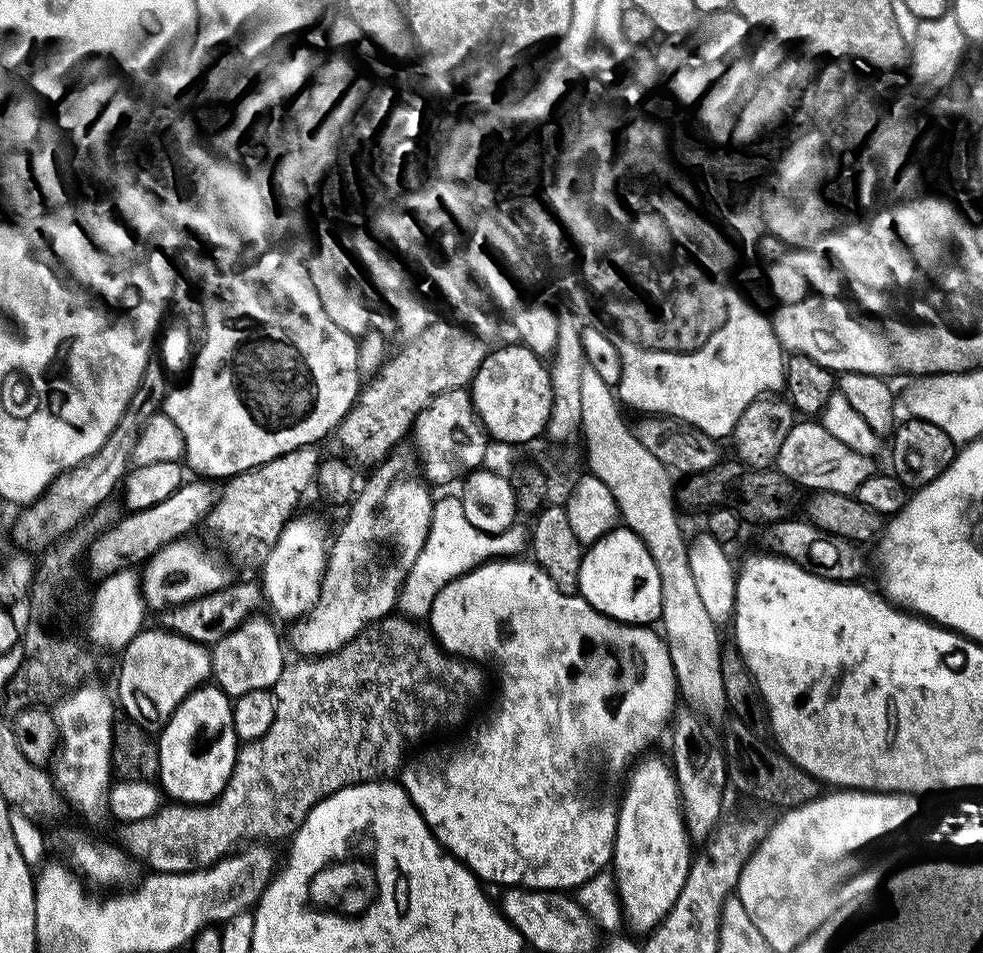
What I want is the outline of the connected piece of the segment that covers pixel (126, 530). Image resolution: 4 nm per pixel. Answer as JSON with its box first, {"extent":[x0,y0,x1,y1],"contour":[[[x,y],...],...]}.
{"extent":[86,478,218,578],"contour":[[[192,478],[180,485],[170,498],[158,502],[158,506],[143,508],[137,512],[129,511],[93,540],[86,553],[86,564],[96,575],[96,578],[114,575],[123,568],[143,565],[155,552],[162,550],[168,544],[187,537],[188,532],[196,523],[207,517],[208,511],[216,501],[218,492],[211,488],[209,481],[204,478]]]}

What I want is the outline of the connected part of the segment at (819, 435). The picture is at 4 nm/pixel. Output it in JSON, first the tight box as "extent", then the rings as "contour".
{"extent":[774,418,878,495],"contour":[[[804,418],[800,421],[793,423],[790,434],[786,434],[786,442],[782,442],[782,450],[778,450],[774,465],[778,472],[797,487],[806,488],[808,492],[830,491],[855,495],[858,486],[876,474],[878,466],[875,466],[873,457],[852,450],[850,446],[834,438],[815,419]]]}

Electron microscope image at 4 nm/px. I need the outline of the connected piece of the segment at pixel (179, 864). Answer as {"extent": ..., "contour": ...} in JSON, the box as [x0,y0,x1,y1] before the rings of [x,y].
{"extent":[118,614,484,872],"contour":[[[389,614],[382,620],[369,624],[357,634],[346,646],[334,650],[325,656],[313,656],[311,658],[296,658],[296,661],[285,663],[281,677],[278,678],[274,695],[276,697],[276,709],[274,710],[274,722],[270,722],[270,730],[262,734],[262,738],[249,740],[239,745],[234,762],[234,770],[226,782],[226,786],[216,795],[215,800],[209,800],[206,804],[182,804],[168,802],[161,806],[152,816],[142,818],[140,821],[130,821],[119,825],[120,837],[118,843],[133,861],[149,864],[152,872],[200,872],[204,868],[210,868],[224,859],[237,846],[245,842],[273,842],[291,837],[293,832],[300,829],[300,823],[310,814],[310,810],[318,802],[322,802],[330,794],[347,788],[349,784],[368,786],[373,782],[384,782],[387,776],[395,777],[401,771],[405,763],[404,751],[408,743],[416,744],[427,732],[435,730],[439,724],[460,724],[468,707],[476,700],[476,695],[484,688],[484,676],[480,673],[481,665],[467,658],[461,658],[453,653],[444,651],[436,637],[432,635],[431,627],[424,628],[419,619],[409,618],[403,614]]]}

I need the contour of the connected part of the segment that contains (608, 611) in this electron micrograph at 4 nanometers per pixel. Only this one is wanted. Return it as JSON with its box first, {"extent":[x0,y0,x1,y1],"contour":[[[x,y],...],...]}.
{"extent":[578,526,662,626],"contour":[[[617,526],[600,540],[587,545],[578,582],[579,595],[584,601],[619,624],[652,626],[661,619],[662,585],[658,568],[638,534],[625,526]]]}

